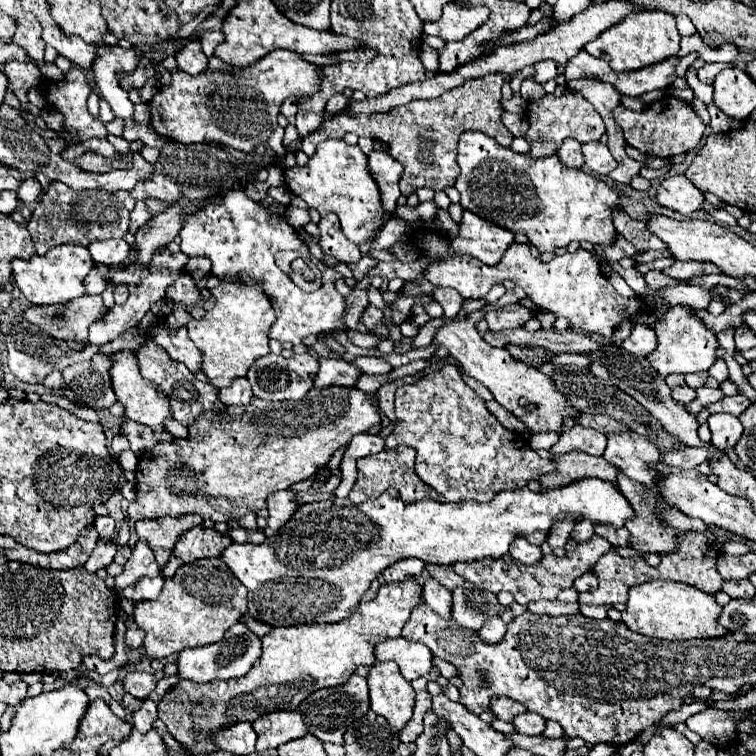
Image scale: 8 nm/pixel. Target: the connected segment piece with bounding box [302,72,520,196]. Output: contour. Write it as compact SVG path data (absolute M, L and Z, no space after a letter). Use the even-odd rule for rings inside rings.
M492 72L482 78L468 80L462 86L448 90L434 100L412 100L410 104L396 106L386 114L360 114L352 118L346 112L336 112L336 114L324 112L324 120L320 128L302 140L302 150L308 156L312 156L318 142L330 138L344 138L346 132L354 132L356 136L366 136L388 144L390 154L404 166L404 174L400 182L402 194L408 196L414 192L412 188L420 188L420 186L428 186L432 190L444 190L446 186L454 186L460 174L460 166L456 162L458 156L456 148L458 148L458 138L464 130L480 130L488 136L494 136L502 146L512 144L514 136L506 130L500 116L504 114L500 102L500 88L504 82L516 78L518 74L520 72L512 72L512 74Z

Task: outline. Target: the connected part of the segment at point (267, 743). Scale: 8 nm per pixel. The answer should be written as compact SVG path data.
M284 710L260 716L258 720L252 722L252 728L258 734L258 744L256 744L258 752L278 748L284 742L308 734L302 716L298 712L284 712Z

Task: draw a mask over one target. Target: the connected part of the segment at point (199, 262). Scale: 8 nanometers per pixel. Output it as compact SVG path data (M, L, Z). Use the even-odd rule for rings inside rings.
M190 258L188 264L184 266L184 270L190 270L190 274L194 274L194 278L200 280L202 276L206 276L210 272L210 260L208 258Z

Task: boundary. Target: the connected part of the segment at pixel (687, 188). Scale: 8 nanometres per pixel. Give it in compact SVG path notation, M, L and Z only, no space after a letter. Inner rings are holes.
M684 174L664 178L656 192L658 204L668 206L684 216L690 216L692 212L700 210L704 200L706 200L706 192L702 192L698 186L694 186Z

